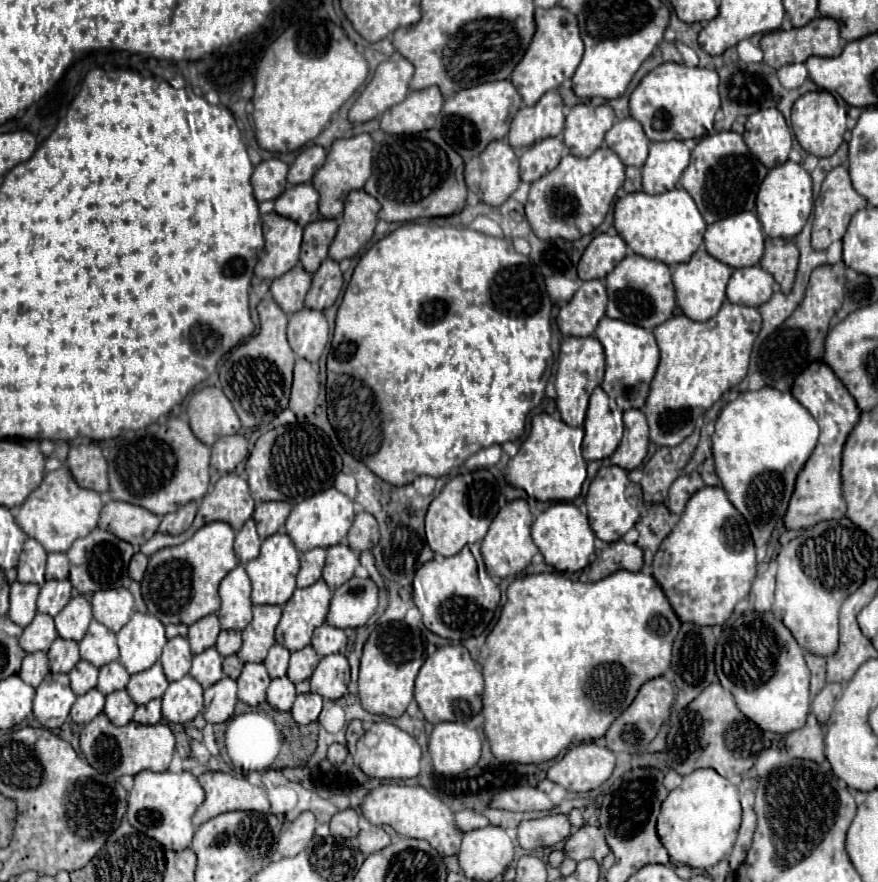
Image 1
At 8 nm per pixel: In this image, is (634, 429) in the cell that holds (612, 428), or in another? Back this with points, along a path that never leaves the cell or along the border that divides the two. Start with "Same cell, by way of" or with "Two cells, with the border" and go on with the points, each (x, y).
Two cells, with the border (608, 461), (610, 457), (615, 453), (615, 450), (619, 447), (619, 444), (621, 443), (624, 434), (624, 422), (622, 412)

